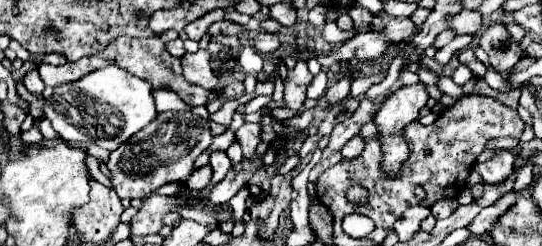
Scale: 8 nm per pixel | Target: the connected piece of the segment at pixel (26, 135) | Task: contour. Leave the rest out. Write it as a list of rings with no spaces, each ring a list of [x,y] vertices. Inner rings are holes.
[[[43,115],[40,118],[36,119],[34,121],[33,127],[30,130],[21,133],[21,140],[23,141],[23,144],[25,146],[39,143],[43,139],[43,136],[39,131],[38,125],[44,118],[45,116]]]

